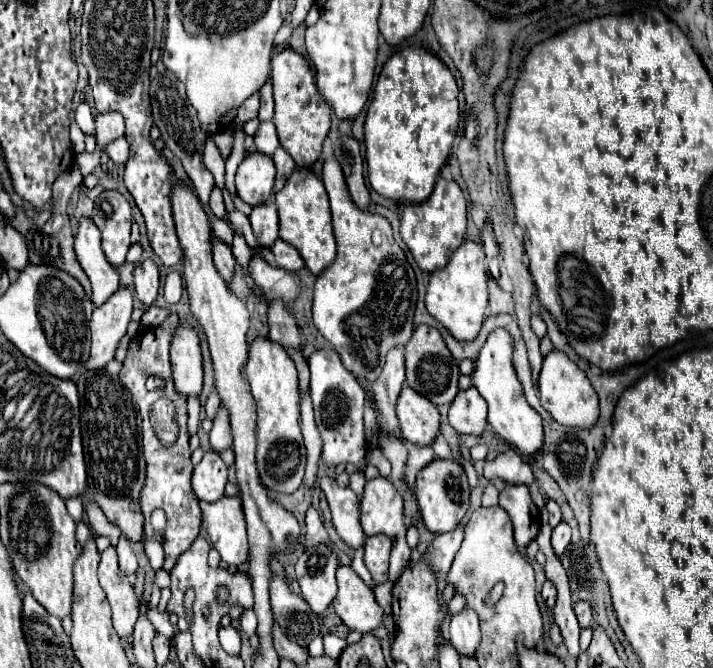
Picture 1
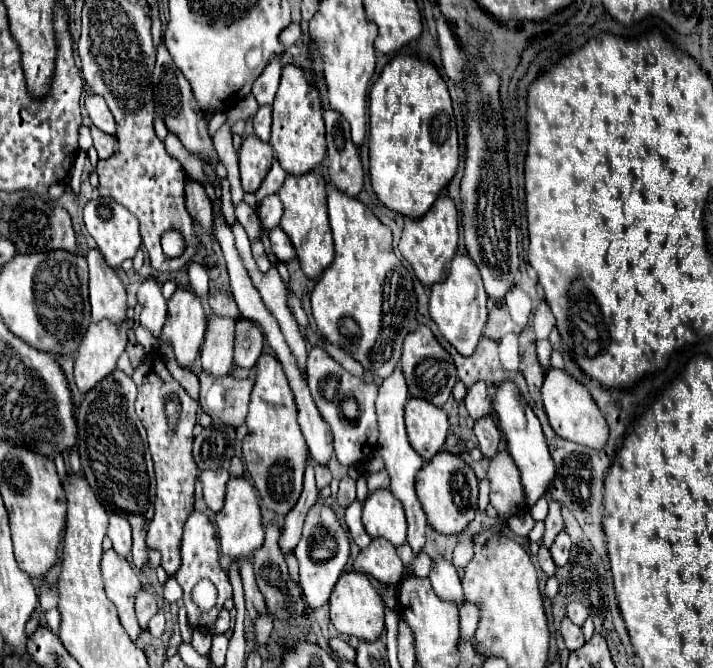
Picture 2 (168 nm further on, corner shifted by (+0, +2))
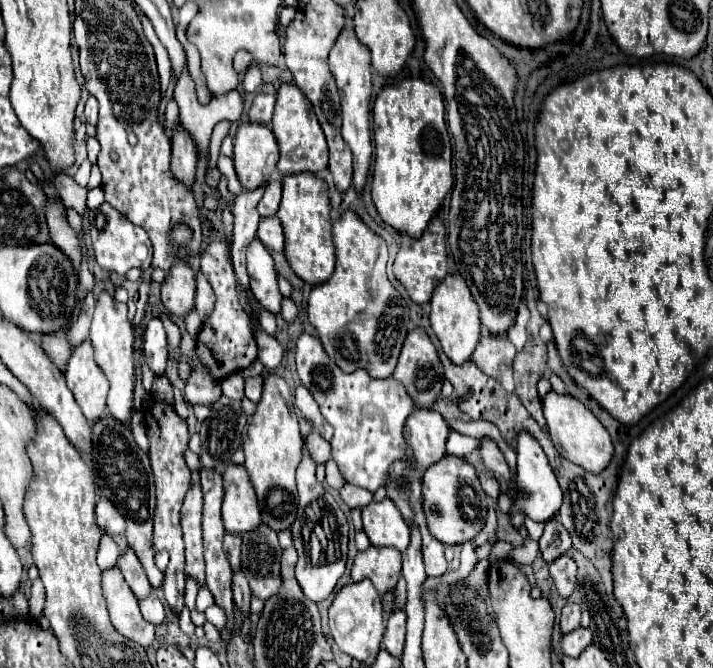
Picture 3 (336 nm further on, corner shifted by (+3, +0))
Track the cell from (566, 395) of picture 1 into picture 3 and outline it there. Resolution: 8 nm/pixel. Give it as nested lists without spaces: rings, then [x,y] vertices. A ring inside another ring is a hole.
[[[549,391],[543,397],[543,413],[547,419],[547,431],[553,439],[553,445],[565,459],[589,469],[591,473],[601,473],[601,469],[609,465],[613,457],[611,437],[603,429],[601,421],[577,397],[567,395],[567,393],[559,395],[555,391]]]

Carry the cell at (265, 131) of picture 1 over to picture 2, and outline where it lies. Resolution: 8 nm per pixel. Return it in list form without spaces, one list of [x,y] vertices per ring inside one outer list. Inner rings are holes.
[[[258,107],[258,113],[254,115],[254,133],[262,141],[270,141],[270,125],[272,125],[272,107]]]

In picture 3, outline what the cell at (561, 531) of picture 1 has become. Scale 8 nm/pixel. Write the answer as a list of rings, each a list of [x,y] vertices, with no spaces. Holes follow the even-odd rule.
[[[561,555],[557,557],[551,565],[549,565],[551,577],[555,581],[555,587],[559,591],[559,595],[569,597],[569,593],[573,593],[573,585],[577,581],[575,573],[577,573],[577,565],[569,555]]]

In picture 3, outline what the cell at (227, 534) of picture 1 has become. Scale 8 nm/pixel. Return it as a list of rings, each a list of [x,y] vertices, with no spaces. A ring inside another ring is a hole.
[[[229,465],[223,473],[223,525],[231,535],[243,535],[261,525],[259,503],[243,465]]]

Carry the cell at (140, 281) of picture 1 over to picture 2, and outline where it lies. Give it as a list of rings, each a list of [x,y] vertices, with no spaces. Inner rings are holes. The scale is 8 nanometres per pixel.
[[[154,277],[146,279],[140,285],[138,303],[142,305],[140,325],[144,329],[148,329],[158,339],[160,337],[160,331],[164,327],[164,319],[166,319],[166,299],[162,297],[160,285],[158,285],[158,281]]]

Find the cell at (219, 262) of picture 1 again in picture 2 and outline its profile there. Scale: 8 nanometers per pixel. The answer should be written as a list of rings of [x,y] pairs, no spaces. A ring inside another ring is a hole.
[[[186,175],[184,199],[186,199],[186,209],[188,209],[188,213],[192,215],[192,219],[194,219],[198,225],[202,225],[206,231],[214,231],[210,197],[208,197],[206,189],[202,187],[202,183],[196,181],[196,179],[192,179],[190,175]]]

